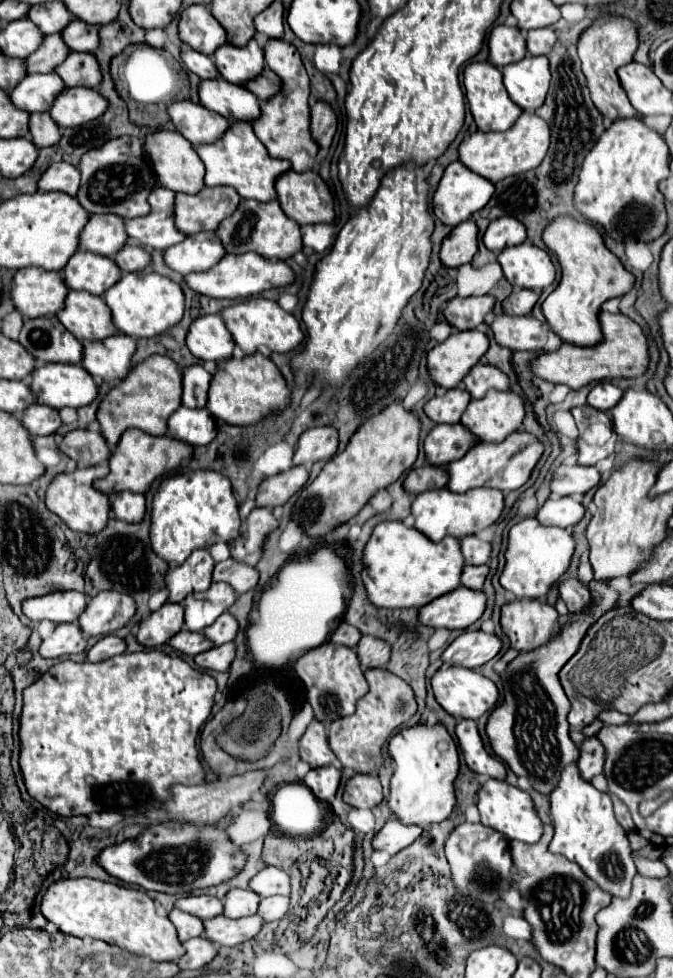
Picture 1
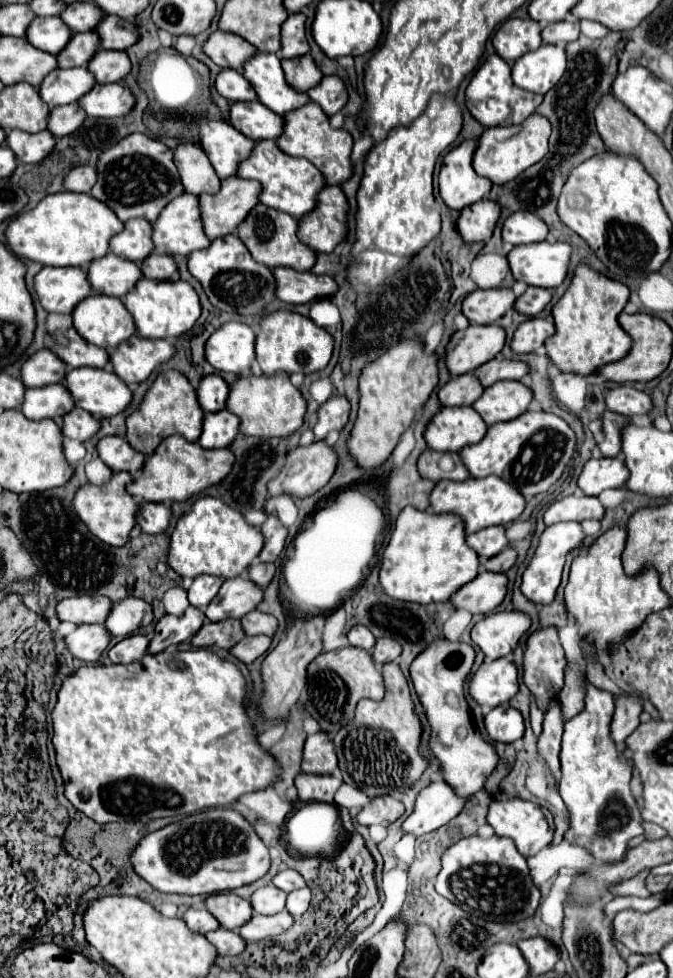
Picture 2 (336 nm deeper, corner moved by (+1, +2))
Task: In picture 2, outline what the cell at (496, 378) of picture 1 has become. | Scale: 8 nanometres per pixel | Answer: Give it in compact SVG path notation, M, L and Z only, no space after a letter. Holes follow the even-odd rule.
M491 359L475 371L475 377L481 381L483 387L491 387L495 381L501 381L501 379L521 379L523 375L527 375L527 371L529 367L523 361Z

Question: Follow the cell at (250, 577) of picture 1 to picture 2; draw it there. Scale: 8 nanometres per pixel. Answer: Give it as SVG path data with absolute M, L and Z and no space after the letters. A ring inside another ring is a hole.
M253 561L247 569L247 577L257 583L259 587L267 587L269 581L273 579L275 575L275 565L273 563L259 563L259 561Z

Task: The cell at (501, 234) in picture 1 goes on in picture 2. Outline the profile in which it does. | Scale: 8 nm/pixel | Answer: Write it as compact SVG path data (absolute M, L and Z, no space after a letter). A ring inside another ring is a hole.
M517 211L505 219L501 235L503 235L503 241L511 245L537 243L547 237L547 225L533 213Z

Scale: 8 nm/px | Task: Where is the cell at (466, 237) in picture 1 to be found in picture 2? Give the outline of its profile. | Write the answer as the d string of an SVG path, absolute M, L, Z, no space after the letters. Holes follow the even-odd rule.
M481 199L461 209L457 229L465 243L483 243L493 235L497 219L499 219L499 205L489 199Z

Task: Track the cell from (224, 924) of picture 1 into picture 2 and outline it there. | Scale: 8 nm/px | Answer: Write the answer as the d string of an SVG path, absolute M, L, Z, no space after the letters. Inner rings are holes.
M281 911L277 915L269 915L269 917L253 913L253 917L247 923L243 923L237 929L237 933L245 941L261 941L261 939L275 937L275 935L287 931L291 925L293 925L293 917L287 911Z

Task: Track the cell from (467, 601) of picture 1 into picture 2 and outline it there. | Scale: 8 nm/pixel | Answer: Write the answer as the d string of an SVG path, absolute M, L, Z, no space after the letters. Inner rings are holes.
M481 571L469 585L463 585L457 595L451 597L455 609L465 609L473 615L491 613L507 593L507 577L503 573Z

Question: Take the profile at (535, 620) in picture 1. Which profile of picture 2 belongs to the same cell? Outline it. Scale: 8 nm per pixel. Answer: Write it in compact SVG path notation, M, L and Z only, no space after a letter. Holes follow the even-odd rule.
M555 627L537 629L529 635L523 657L523 681L543 711L547 701L551 701L563 687L565 665L565 651Z

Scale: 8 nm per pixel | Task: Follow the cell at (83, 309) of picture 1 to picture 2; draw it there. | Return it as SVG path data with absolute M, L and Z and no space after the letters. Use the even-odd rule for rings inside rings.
M107 295L85 297L73 311L73 327L85 341L103 349L113 349L135 333L123 301Z

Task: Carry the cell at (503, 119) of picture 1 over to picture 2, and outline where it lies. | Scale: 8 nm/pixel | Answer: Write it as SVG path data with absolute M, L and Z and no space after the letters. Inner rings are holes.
M489 55L485 59L485 63L471 77L465 91L465 105L469 113L485 127L519 125L521 121L525 121L525 117L529 117L537 109L541 101L543 101L543 95L523 91L513 83L511 67L499 55Z

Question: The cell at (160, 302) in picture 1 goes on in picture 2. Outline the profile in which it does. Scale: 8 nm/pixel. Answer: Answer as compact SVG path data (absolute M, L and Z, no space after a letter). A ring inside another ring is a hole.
M141 277L135 287L123 299L127 311L133 315L135 329L139 337L147 339L167 339L179 337L181 333L189 331L201 315L201 305L195 289L185 281L153 281Z

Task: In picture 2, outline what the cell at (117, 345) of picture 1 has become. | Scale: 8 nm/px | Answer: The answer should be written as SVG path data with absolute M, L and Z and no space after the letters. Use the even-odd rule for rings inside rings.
M137 335L123 341L111 351L109 361L121 381L141 383L151 371L173 355L173 345L167 339L141 339Z

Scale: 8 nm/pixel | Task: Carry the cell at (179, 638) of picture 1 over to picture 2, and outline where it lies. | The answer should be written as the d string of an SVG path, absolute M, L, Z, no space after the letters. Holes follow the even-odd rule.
M225 619L217 623L203 623L203 627L197 631L197 635L191 639L193 647L219 647L219 649L229 649L237 641L245 637L241 629L239 619Z

